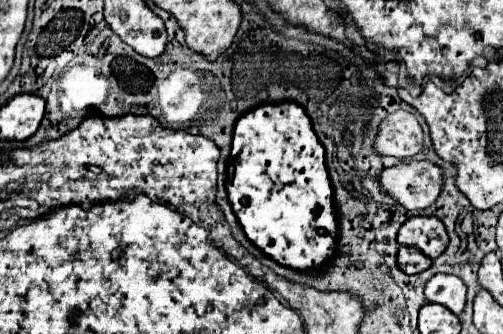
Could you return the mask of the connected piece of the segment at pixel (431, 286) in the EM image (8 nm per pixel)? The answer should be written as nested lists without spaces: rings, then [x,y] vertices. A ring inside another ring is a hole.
[[[435,275],[425,285],[425,297],[429,303],[439,303],[453,311],[455,315],[461,315],[465,307],[465,283],[455,275]]]

